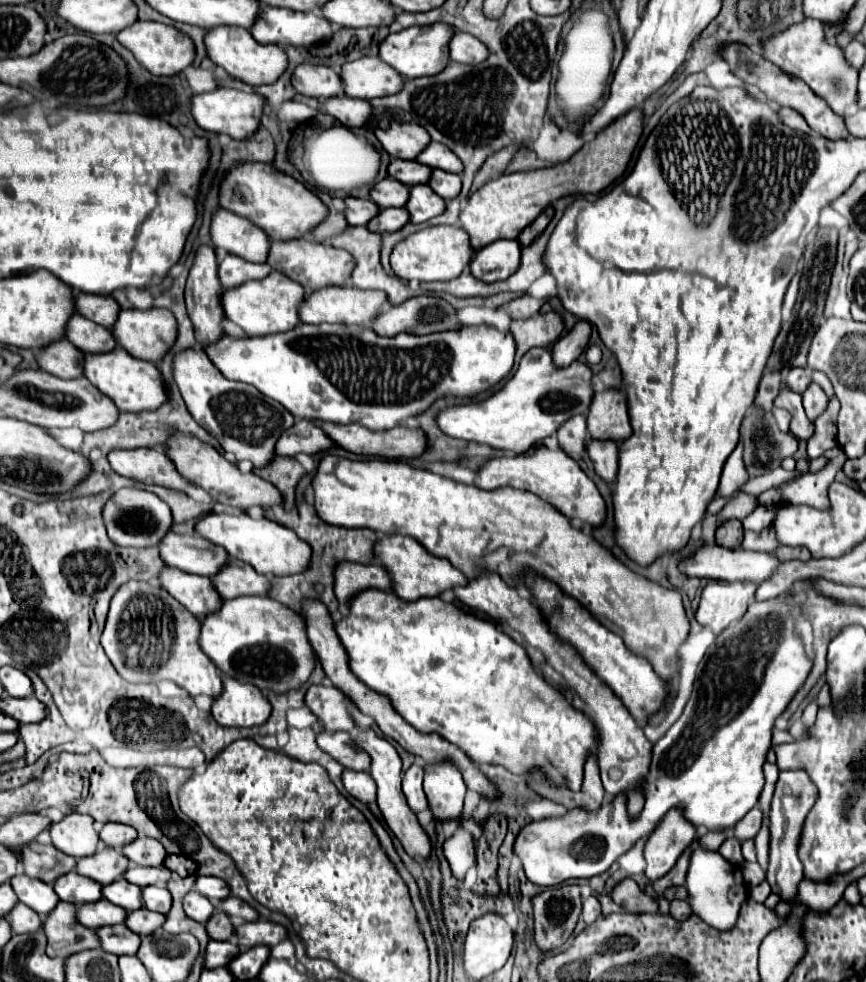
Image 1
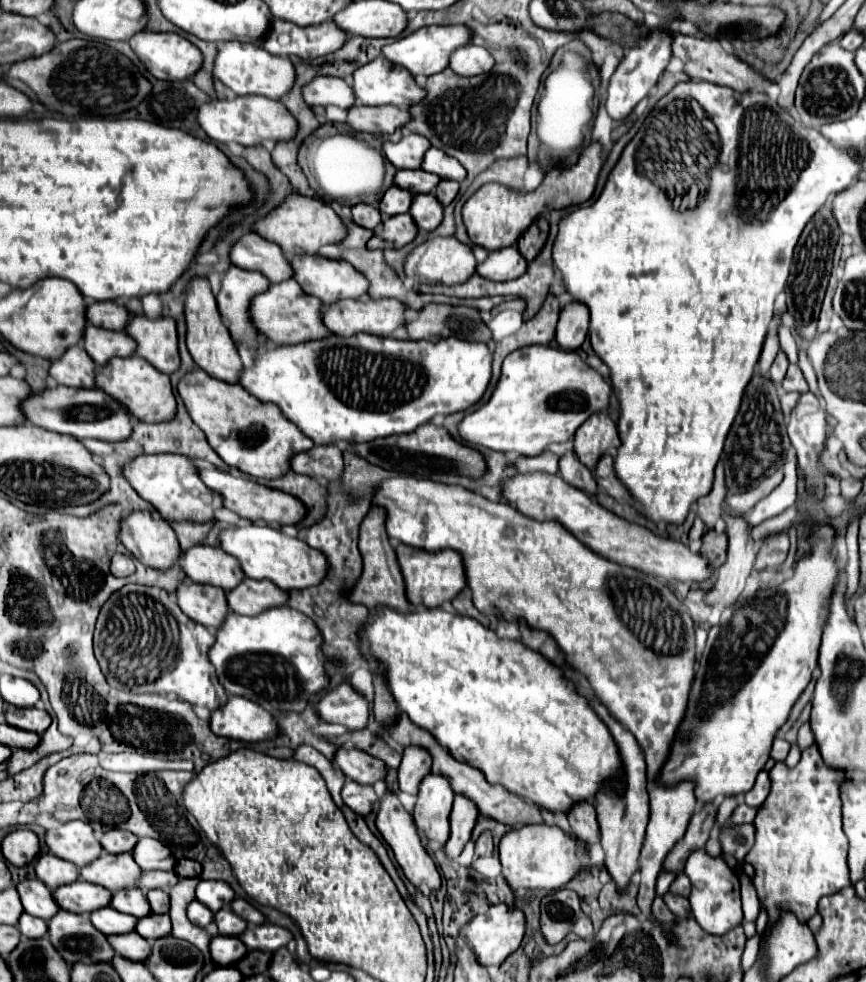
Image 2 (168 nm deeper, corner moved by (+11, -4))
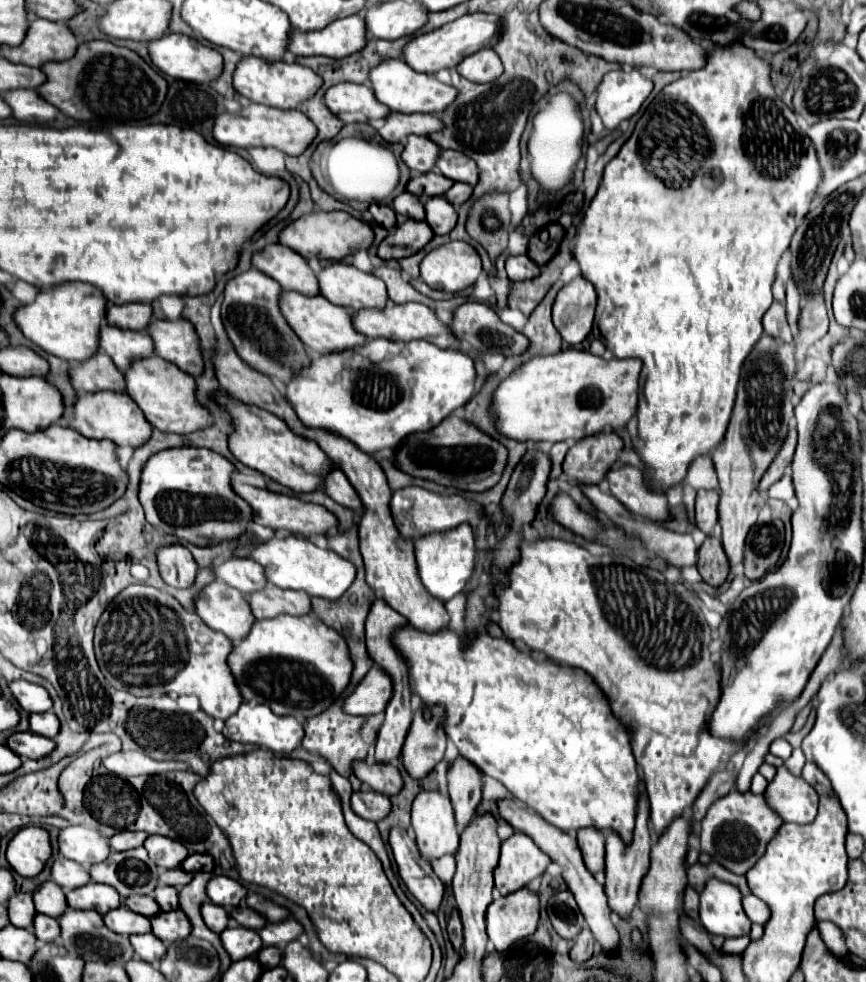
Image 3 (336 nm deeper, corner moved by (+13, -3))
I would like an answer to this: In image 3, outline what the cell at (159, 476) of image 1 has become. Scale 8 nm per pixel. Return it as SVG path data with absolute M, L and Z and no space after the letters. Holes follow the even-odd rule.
M180 446L156 452L144 464L140 474L138 498L146 512L146 520L162 534L170 534L198 546L238 538L248 530L252 510L232 492L232 474L234 464L208 448Z

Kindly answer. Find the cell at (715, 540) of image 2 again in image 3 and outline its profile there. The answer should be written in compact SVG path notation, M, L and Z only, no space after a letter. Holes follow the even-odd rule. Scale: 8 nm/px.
M706 536L704 544L698 550L696 566L702 580L708 582L712 588L718 588L726 582L730 568L728 568L728 558L724 554L724 548L718 536Z

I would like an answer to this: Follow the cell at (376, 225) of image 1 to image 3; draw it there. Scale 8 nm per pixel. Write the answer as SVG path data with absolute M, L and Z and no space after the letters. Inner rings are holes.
M408 218L404 222L398 222L396 228L378 244L376 254L382 260L406 258L426 246L432 236L434 232L428 228L428 224L424 224L422 220Z

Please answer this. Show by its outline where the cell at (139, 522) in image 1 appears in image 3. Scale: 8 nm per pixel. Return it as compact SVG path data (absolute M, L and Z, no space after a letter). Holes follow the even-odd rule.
M178 542L162 544L156 550L156 562L160 568L160 576L164 578L166 584L176 588L186 588L194 582L198 566L192 554L182 544Z

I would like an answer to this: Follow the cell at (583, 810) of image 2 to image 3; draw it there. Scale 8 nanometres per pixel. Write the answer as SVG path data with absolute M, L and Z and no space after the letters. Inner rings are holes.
M580 828L578 846L584 858L584 864L590 872L604 870L604 834L598 828Z

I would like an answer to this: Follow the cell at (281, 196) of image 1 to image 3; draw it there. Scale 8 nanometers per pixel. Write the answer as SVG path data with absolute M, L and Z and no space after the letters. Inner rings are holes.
M312 210L308 214L302 214L298 220L288 222L278 234L280 244L292 248L300 256L304 256L304 258L316 256L316 258L326 258L326 260L342 260L344 256L348 256L354 250L368 248L372 244L372 238L374 238L372 228L366 222L354 218L346 212L338 212L338 210L332 210L332 212Z

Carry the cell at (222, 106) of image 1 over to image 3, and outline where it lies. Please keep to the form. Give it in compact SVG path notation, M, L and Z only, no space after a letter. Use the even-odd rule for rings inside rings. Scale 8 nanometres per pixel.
M250 104L250 106L244 106L240 114L224 112L216 116L212 134L222 146L236 146L236 148L272 146L288 156L298 156L314 140L316 126L300 110L280 110L264 104Z

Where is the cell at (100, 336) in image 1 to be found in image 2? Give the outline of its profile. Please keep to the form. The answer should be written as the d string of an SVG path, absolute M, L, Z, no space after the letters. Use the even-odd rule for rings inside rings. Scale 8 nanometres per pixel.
M86 325L82 345L98 365L106 365L112 357L132 357L136 347L128 333L110 331L96 325Z

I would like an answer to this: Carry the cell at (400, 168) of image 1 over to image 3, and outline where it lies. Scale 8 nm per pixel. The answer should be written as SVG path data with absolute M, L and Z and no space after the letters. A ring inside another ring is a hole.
M428 172L428 174L422 174L422 176L416 176L412 178L408 184L406 184L406 190L410 194L416 194L416 196L442 196L454 182L448 180L446 176L440 176L436 172Z

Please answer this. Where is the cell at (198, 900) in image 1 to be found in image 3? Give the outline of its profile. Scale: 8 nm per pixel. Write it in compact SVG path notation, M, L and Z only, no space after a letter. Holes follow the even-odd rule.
M208 900L200 906L200 914L202 914L204 924L216 934L220 934L228 926L228 912L224 908L208 902Z

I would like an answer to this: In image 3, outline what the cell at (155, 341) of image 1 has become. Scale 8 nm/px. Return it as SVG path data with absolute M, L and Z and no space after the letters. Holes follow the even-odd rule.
M150 320L146 332L154 342L156 356L176 364L182 372L190 376L202 372L198 336L188 320Z

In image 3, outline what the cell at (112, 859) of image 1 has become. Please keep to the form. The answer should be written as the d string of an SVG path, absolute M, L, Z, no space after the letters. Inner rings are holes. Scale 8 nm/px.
M138 846L126 852L110 852L104 862L90 868L90 878L116 888L122 898L132 894L152 896L158 886L158 866L148 860L144 846Z

